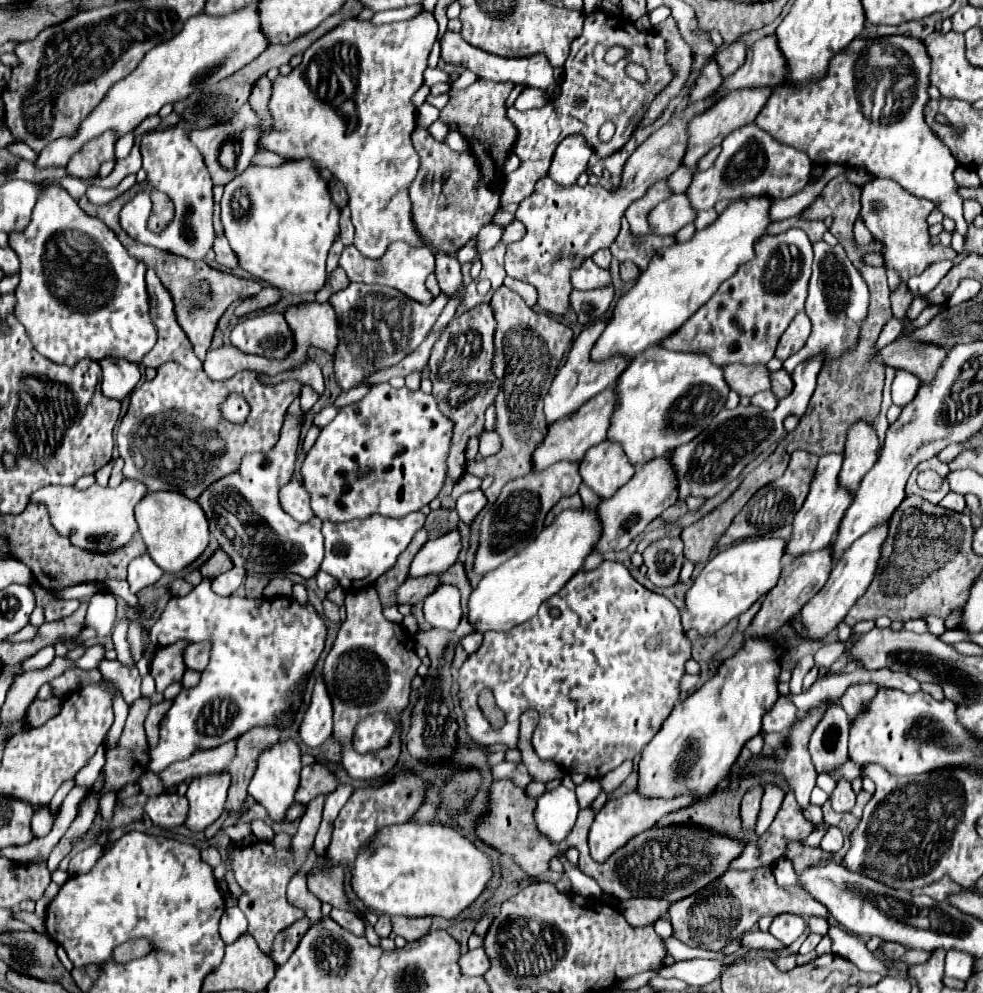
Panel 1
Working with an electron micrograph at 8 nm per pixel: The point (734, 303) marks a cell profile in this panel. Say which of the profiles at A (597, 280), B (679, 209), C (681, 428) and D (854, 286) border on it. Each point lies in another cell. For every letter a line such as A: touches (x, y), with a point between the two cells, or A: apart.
A: apart
B: apart
C: touches (694, 352)
D: touches (810, 276)

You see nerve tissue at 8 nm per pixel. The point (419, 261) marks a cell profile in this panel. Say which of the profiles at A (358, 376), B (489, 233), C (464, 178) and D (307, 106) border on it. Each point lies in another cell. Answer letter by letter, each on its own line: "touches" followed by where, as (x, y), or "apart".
A: touches (396, 289)
B: apart
C: touches (428, 247)
D: touches (386, 249)

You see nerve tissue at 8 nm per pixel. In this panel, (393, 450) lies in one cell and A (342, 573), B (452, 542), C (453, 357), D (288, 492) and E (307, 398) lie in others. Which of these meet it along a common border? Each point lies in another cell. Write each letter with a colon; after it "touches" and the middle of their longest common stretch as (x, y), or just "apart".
A: touches (370, 515)
B: apart
C: touches (451, 432)
D: touches (310, 498)
E: apart

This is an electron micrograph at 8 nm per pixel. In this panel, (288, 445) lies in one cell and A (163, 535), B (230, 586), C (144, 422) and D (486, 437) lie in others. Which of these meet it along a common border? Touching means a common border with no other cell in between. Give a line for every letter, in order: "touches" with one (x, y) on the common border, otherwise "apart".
A: touches (204, 515)
B: touches (243, 567)
C: touches (245, 455)
D: apart

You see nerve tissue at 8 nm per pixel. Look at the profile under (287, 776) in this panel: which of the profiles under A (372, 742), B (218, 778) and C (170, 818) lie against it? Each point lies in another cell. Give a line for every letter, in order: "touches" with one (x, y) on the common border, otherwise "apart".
A: apart
B: apart
C: apart

